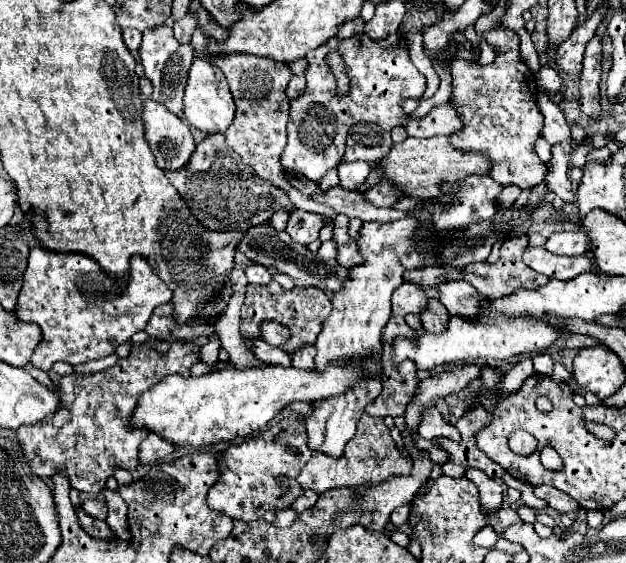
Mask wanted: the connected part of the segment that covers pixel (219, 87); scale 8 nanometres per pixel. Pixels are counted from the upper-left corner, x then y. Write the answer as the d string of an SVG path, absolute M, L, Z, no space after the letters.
M195 58L191 68L189 68L189 78L187 78L187 86L185 86L185 98L183 98L183 112L185 112L185 120L205 132L205 134L215 134L215 132L225 132L235 116L235 102L231 98L227 80L223 76L223 72L203 60L203 58Z

